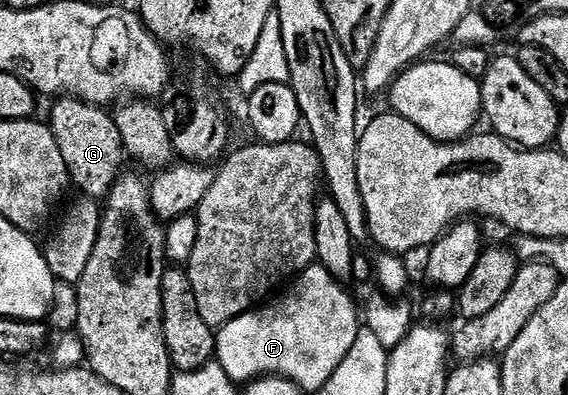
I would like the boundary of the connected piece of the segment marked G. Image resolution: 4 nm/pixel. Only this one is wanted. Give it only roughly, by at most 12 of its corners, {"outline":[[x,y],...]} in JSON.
{"outline":[[71,96],[50,125],[81,195],[107,199],[126,163],[107,109]]}

